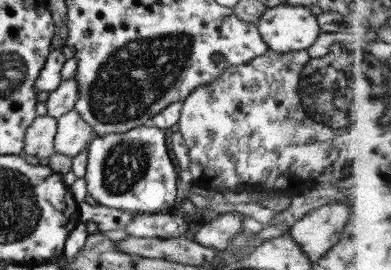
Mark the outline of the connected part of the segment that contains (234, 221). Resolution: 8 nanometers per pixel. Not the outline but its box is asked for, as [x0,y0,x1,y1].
[192,212,242,250]

